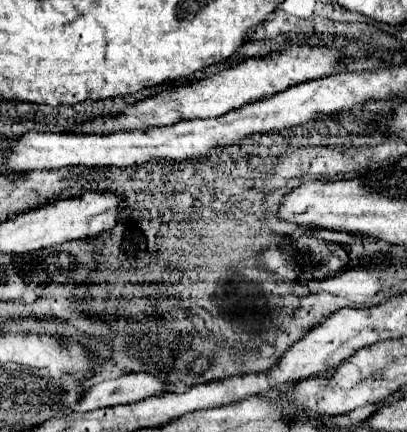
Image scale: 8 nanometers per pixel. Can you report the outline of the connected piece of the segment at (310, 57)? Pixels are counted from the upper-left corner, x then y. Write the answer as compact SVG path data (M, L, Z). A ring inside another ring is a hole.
M293 42L289 48L267 54L263 58L247 58L231 68L221 70L215 76L195 80L189 84L179 84L167 88L155 96L143 98L125 106L123 112L95 116L77 124L77 134L113 134L113 132L133 132L133 130L151 130L161 126L173 126L181 120L193 118L217 118L227 114L229 110L241 108L249 102L257 102L261 98L273 96L281 90L287 90L295 84L317 80L329 76L333 72L345 70L345 54L331 46L309 46L303 42Z

